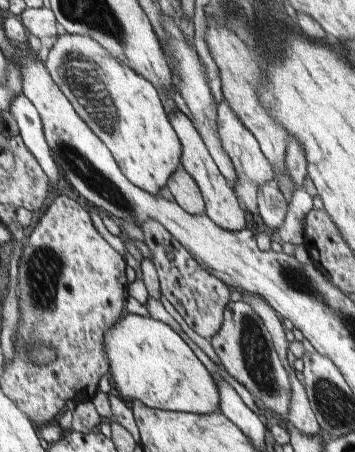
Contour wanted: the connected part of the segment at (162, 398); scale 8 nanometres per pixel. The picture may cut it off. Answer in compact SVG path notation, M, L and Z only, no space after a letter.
M127 313L105 334L105 354L109 360L109 376L114 382L116 392L123 400L138 400L150 409L198 415L207 415L219 409L220 393L216 394L214 382L208 376L206 368L198 362L198 358L182 342L182 338L162 322L153 320L151 317L144 318L144 316Z

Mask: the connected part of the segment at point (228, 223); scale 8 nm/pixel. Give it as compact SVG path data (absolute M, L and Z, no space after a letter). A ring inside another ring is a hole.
M179 109L176 112L168 112L167 118L172 122L172 126L181 140L182 155L180 166L193 177L193 180L197 182L198 189L201 190L204 196L205 214L208 214L210 220L220 225L222 229L236 231L250 228L248 214L241 208L236 194L228 186L225 177L221 174L221 170L217 168L213 156L209 153L209 148L205 145L203 138L199 136L193 126L193 122Z

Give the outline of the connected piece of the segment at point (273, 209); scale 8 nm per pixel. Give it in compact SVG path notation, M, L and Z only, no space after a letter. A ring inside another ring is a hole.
M276 182L259 187L259 226L269 233L278 231L287 216L288 202Z

